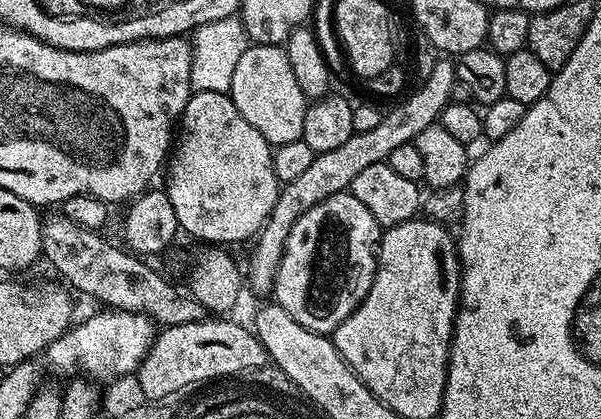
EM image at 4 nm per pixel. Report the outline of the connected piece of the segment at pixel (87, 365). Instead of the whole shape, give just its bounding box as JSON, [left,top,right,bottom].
[43,310,155,381]

